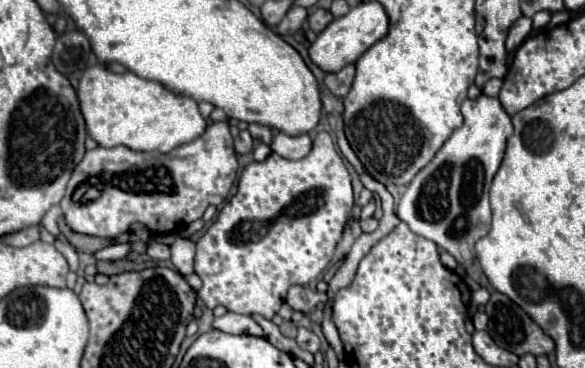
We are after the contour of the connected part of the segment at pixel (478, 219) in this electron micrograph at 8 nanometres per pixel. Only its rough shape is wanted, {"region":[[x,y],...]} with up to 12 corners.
{"region":[[501,102],[465,118],[395,212],[461,266],[491,228],[489,186],[513,126]]}

